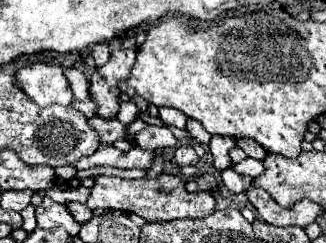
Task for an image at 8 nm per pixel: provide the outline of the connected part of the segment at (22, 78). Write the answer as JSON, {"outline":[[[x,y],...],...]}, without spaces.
{"outline":[[[36,62],[32,66],[24,66],[16,72],[16,78],[20,82],[20,88],[38,106],[74,102],[74,94],[68,84],[68,78],[64,76],[62,68],[56,64]]]}

